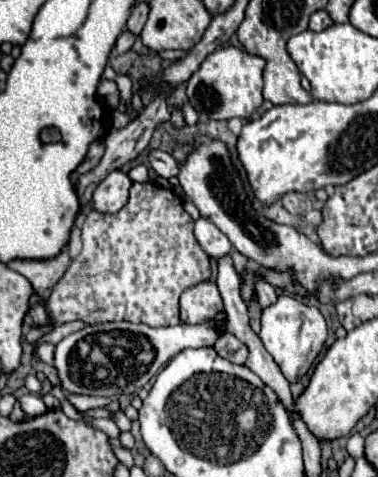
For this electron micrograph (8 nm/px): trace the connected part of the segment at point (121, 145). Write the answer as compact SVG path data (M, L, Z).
M158 95L158 97L154 97L154 99L150 101L150 105L148 105L134 121L130 121L124 129L118 129L118 131L110 131L110 133L108 133L108 137L104 139L106 153L104 153L104 157L100 159L100 163L98 163L92 171L88 171L88 173L84 173L84 175L78 177L76 193L78 193L78 199L80 199L80 213L82 213L82 209L88 205L88 201L92 199L92 191L96 189L96 185L98 185L108 173L120 169L124 163L128 163L128 161L132 161L136 155L140 155L140 153L148 147L150 137L152 137L152 131L156 129L156 125L158 125L158 123L164 123L164 121L168 121L168 119L170 119L170 109L168 109L168 105L166 105L166 99L164 99L162 95Z

